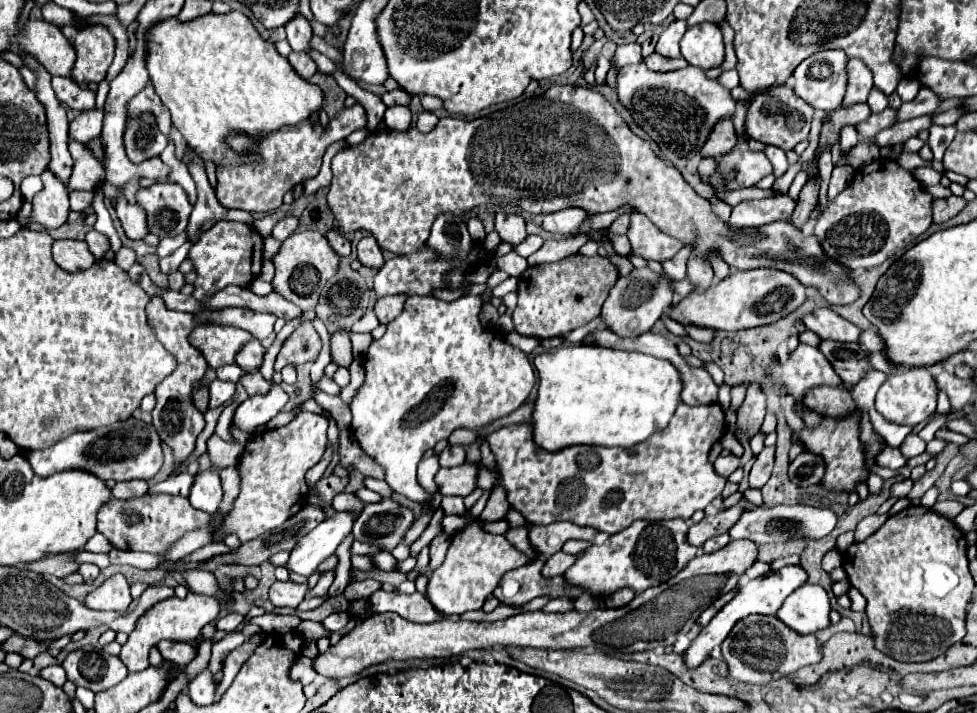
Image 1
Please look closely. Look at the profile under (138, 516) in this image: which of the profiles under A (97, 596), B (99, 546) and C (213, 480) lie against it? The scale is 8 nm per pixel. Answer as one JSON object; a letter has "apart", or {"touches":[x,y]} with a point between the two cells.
{"A":"apart","B":{"touches":[106,538]},"C":{"touches":[198,508]}}

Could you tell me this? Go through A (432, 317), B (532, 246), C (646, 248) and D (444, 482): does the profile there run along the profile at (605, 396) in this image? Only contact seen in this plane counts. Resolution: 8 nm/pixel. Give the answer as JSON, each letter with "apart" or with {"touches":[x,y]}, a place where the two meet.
{"A":{"touches":[534,366]},"B":"apart","C":"apart","D":"apart"}

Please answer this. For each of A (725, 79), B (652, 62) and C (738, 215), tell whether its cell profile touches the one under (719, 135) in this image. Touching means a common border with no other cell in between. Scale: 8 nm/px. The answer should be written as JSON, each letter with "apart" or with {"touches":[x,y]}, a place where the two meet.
{"A":"apart","B":"apart","C":"apart"}

